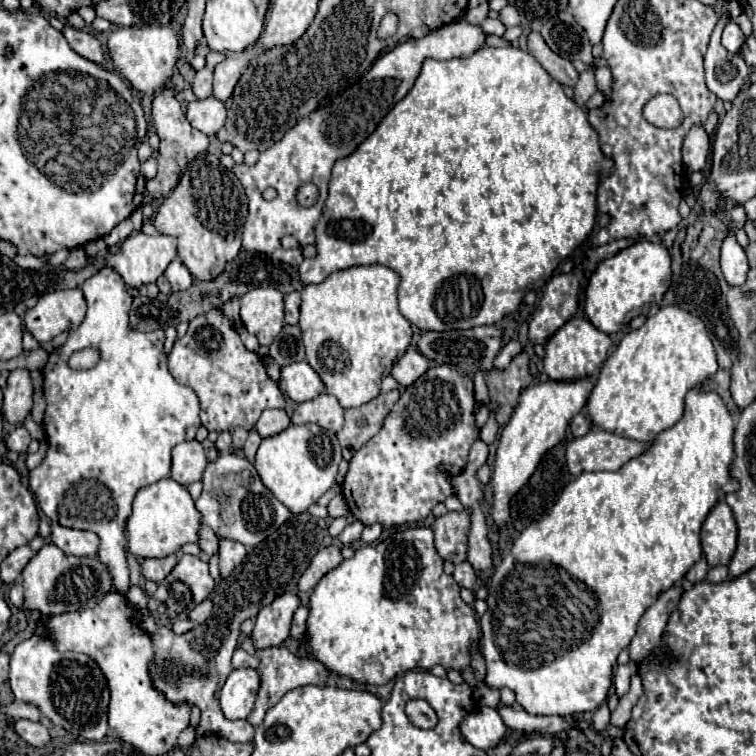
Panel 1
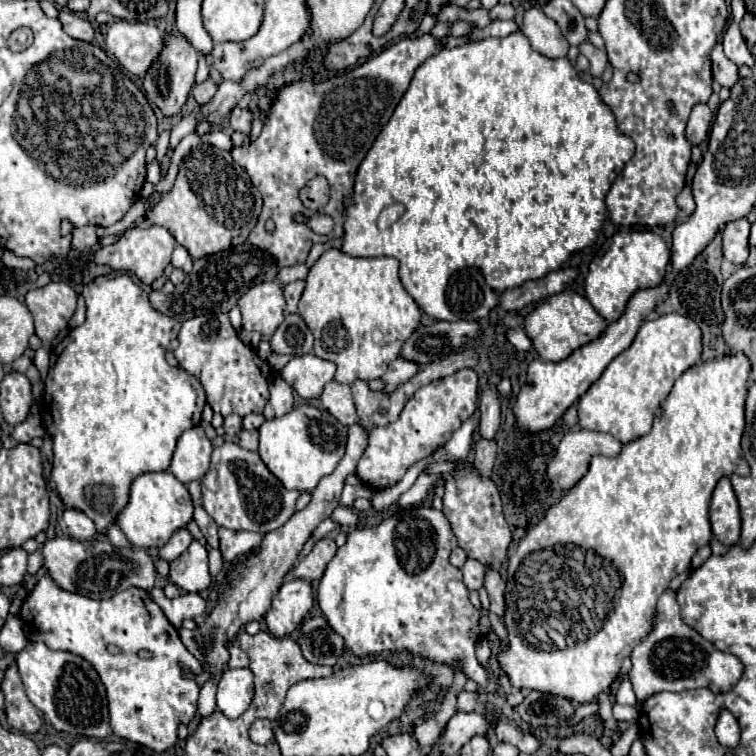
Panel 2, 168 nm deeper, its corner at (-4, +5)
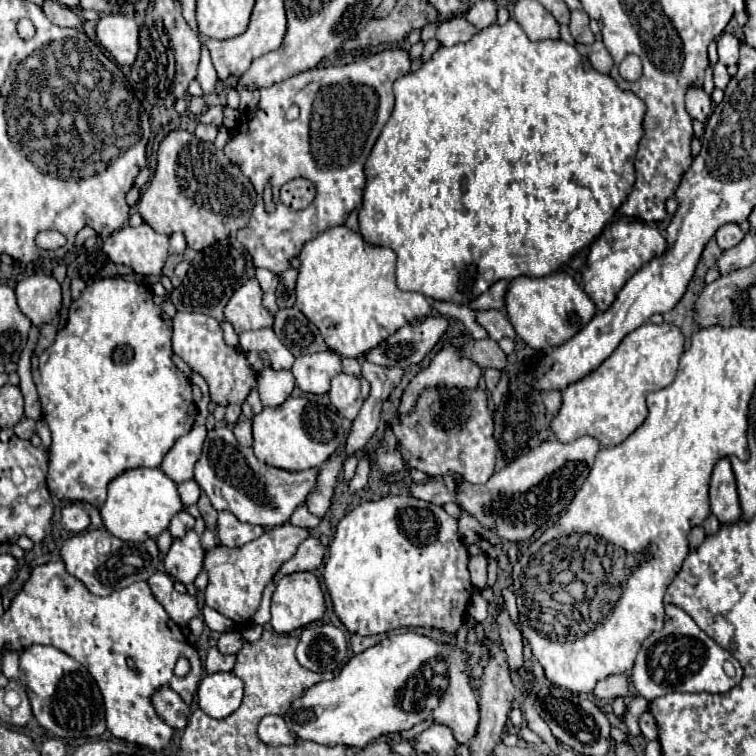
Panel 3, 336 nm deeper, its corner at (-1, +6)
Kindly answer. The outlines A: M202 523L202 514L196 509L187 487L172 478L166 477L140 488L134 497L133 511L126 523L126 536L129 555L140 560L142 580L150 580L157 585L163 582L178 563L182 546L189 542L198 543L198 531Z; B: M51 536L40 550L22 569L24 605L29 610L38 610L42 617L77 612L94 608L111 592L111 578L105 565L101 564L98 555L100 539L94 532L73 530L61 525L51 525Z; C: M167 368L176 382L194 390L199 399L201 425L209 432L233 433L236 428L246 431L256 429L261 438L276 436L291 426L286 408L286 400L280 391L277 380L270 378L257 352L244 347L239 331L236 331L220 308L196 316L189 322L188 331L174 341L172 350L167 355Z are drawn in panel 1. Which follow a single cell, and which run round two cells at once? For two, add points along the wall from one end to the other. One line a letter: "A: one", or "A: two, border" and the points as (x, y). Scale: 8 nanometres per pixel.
A: two, border (177, 555), (173, 554), (160, 558), (149, 557), (140, 560)
B: two, border (48, 542), (52, 542), (65, 553), (71, 555), (96, 556)
C: two, border (283, 409), (267, 408), (253, 425), (254, 428)

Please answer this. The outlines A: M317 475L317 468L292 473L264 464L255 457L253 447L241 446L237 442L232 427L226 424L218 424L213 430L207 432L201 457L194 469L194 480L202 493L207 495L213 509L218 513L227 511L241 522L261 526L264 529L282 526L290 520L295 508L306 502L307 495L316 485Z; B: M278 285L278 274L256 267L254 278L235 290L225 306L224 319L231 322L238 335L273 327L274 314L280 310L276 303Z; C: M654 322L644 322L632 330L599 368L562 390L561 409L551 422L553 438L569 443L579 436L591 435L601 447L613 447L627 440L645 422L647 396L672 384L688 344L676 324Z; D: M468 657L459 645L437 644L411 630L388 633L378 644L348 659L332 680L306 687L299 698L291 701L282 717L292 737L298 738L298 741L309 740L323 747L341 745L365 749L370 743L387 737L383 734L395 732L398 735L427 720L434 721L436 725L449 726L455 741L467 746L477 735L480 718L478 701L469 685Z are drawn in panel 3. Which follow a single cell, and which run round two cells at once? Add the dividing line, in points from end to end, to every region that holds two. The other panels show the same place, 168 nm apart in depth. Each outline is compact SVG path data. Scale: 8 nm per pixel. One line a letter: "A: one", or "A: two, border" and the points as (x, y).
A: one
B: two, border (254, 276), (262, 291), (262, 303), (273, 315)
C: one
D: one

